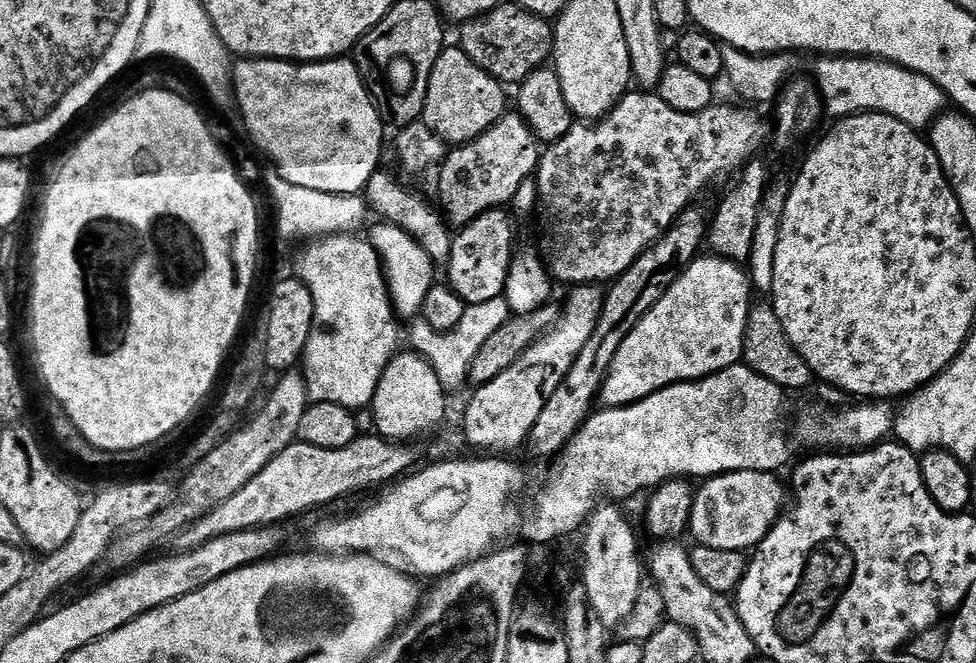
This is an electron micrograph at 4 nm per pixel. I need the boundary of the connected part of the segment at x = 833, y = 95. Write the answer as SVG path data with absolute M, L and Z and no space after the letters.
M825 57L814 68L819 95L845 118L884 112L915 128L929 127L944 111L947 93L926 75L875 57Z

